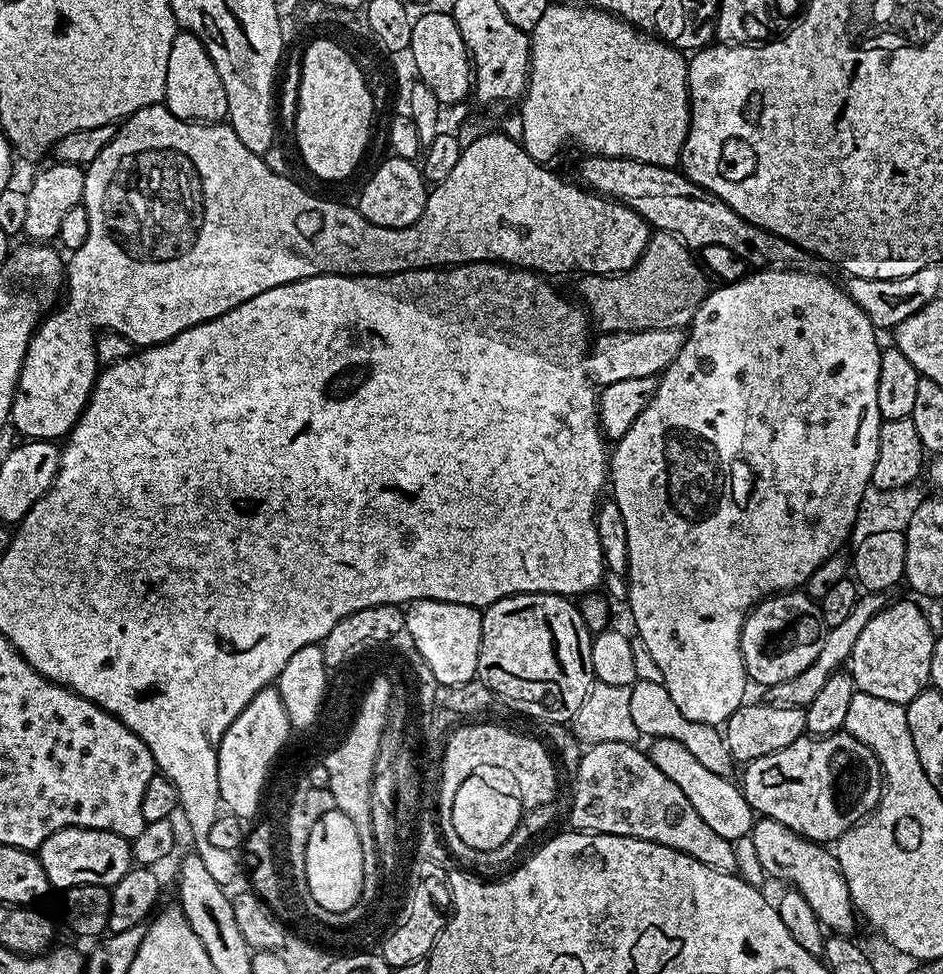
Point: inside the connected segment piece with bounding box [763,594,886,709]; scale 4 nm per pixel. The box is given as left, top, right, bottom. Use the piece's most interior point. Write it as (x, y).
(836, 648)

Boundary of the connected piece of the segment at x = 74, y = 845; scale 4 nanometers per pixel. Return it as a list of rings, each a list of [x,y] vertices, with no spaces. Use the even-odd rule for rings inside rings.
[[[64,828],[56,832],[38,849],[40,865],[46,870],[46,878],[53,889],[67,890],[74,886],[102,886],[111,889],[132,867],[132,845],[124,836],[97,828]]]

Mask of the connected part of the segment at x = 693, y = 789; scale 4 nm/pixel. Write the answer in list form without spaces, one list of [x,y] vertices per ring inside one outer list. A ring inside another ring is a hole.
[[[660,739],[653,745],[648,752],[650,759],[683,793],[687,794],[690,804],[698,811],[702,822],[706,823],[710,830],[729,842],[737,842],[736,840],[751,835],[756,813],[746,802],[743,789],[737,783],[735,785],[729,777],[721,777],[708,771],[706,766],[702,766],[690,750],[680,742],[673,739]]]

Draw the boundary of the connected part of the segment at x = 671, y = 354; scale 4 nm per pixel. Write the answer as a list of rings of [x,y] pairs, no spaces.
[[[681,328],[632,332],[600,332],[588,349],[588,375],[592,383],[605,386],[623,379],[644,378],[659,375],[678,356],[684,345],[685,331]]]

